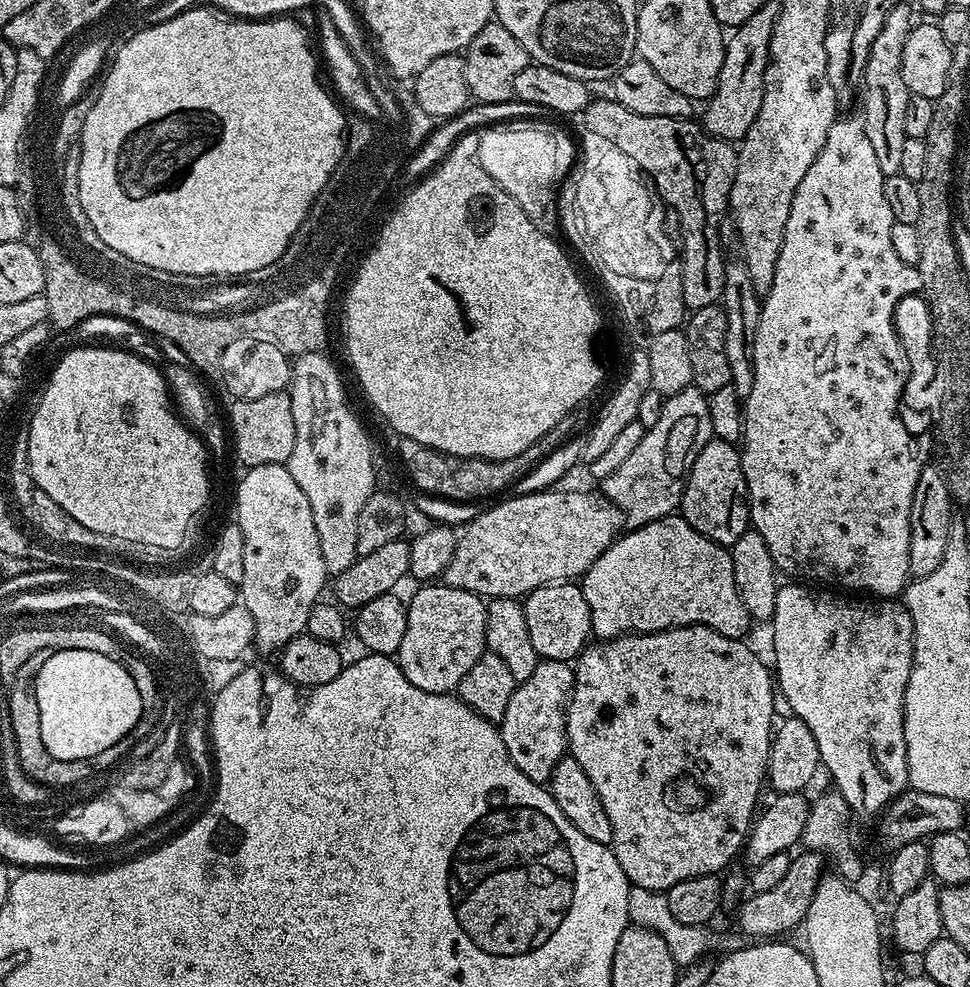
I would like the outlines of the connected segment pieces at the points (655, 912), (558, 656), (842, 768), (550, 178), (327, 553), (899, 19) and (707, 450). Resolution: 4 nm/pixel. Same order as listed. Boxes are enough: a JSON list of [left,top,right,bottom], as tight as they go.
[[628,888,753,968],[522,582,592,661],[770,582,914,818],[478,118,578,221],[286,352,377,574],[862,2,914,176],[678,438,749,546]]

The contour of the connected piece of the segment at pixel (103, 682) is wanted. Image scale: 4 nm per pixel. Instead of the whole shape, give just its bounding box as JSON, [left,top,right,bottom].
[36,648,141,759]

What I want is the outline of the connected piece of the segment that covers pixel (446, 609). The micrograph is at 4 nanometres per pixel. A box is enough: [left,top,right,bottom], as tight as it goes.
[395,582,486,693]

